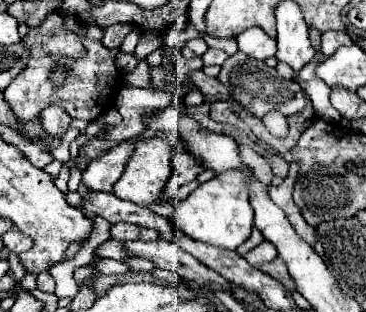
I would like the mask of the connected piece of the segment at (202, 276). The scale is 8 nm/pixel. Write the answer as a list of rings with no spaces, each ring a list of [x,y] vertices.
[[[157,239],[153,243],[125,241],[123,245],[133,257],[145,257],[161,269],[169,269],[173,273],[179,273],[179,277],[185,281],[205,285],[213,291],[217,291],[217,289],[229,291],[229,281],[225,277],[221,277],[217,271],[209,269],[207,265],[199,263],[193,255],[183,253],[177,245],[173,245],[165,239]]]

